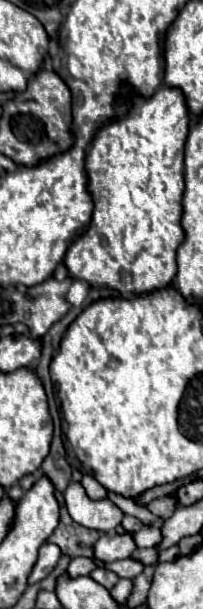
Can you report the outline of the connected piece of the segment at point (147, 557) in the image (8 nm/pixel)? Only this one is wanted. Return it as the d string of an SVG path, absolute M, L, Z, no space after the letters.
M146 548L146 550L136 550L132 558L138 558L142 564L156 564L156 554L160 548Z

